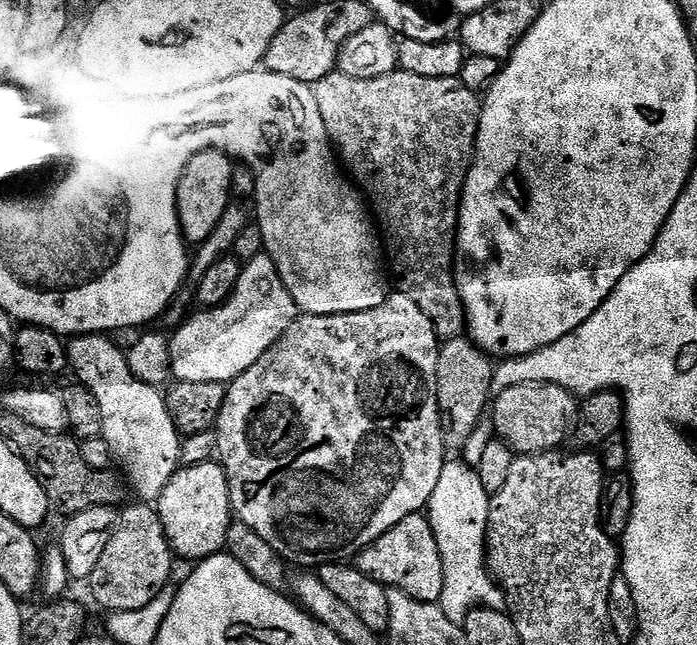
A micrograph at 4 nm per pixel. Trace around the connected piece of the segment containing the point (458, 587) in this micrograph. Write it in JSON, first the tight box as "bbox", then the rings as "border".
{"bbox":[426,460,507,626],"border":[[[448,460],[426,509],[442,556],[443,592],[438,603],[446,618],[461,626],[479,607],[496,611],[503,611],[507,607],[503,589],[493,582],[486,567],[490,500],[491,496],[483,489],[482,480],[478,478],[473,465],[463,460]]]}

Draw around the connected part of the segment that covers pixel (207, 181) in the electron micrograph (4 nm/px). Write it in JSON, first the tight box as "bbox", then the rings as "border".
{"bbox":[176,148,234,246],"border":[[[211,148],[209,152],[190,158],[176,191],[176,213],[180,219],[180,232],[189,245],[199,246],[214,234],[214,226],[222,222],[222,214],[226,214],[232,194],[232,169],[234,161],[225,152]]]}

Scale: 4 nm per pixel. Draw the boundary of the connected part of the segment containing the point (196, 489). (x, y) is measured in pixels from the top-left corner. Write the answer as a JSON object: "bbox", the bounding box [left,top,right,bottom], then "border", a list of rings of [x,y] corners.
{"bbox":[154,462,234,562],"border":[[[218,462],[177,468],[174,478],[166,482],[166,490],[162,490],[154,507],[162,518],[162,530],[166,530],[168,545],[179,559],[181,556],[184,560],[199,562],[225,551],[228,527],[234,523],[234,513],[228,479]]]}

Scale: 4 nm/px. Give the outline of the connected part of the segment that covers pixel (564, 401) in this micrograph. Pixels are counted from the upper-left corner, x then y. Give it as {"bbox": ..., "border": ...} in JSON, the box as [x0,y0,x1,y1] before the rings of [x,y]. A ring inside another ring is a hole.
{"bbox":[490,382,581,456],"border":[[[522,382],[518,386],[510,386],[503,389],[495,397],[490,408],[490,420],[496,427],[495,435],[510,446],[512,451],[521,456],[538,456],[542,452],[550,452],[561,447],[564,439],[569,439],[570,433],[575,429],[576,422],[580,418],[581,405],[577,397],[567,392],[562,386],[550,382]]]}

